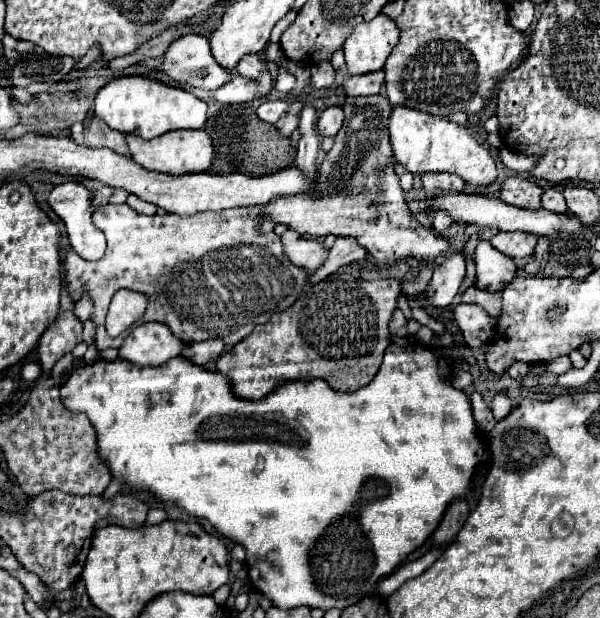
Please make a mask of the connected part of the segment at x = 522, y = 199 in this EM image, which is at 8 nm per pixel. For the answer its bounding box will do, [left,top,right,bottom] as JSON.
[499,176,541,210]

